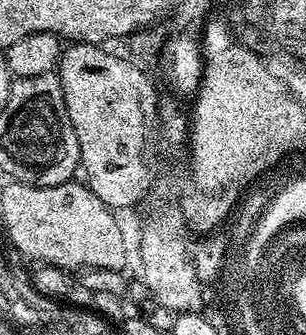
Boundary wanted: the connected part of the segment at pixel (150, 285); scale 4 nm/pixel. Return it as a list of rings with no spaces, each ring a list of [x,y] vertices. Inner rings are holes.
[[[172,208],[154,215],[140,234],[140,270],[144,273],[144,287],[162,309],[173,310],[176,316],[195,314],[206,306],[206,298],[196,290],[196,274],[192,274],[192,266],[188,266],[188,254],[184,254],[184,238],[189,233],[184,213],[179,208]]]

